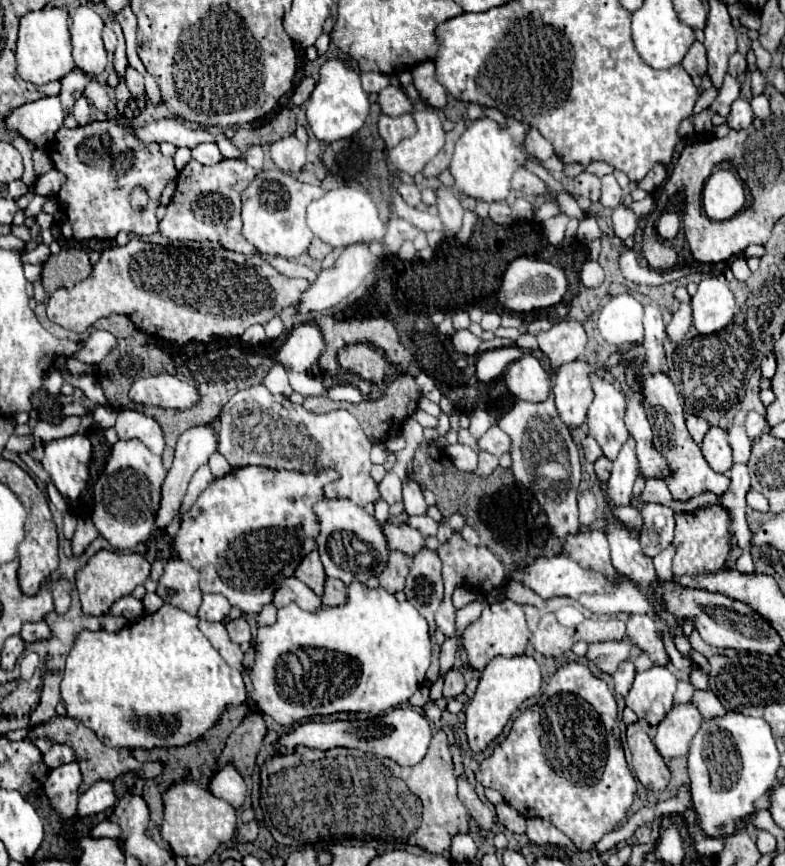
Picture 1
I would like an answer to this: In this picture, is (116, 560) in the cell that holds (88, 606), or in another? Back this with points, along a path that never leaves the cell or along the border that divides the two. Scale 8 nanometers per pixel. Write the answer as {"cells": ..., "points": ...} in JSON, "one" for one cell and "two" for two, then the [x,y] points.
{"cells":"one","points":[[99,582]]}

